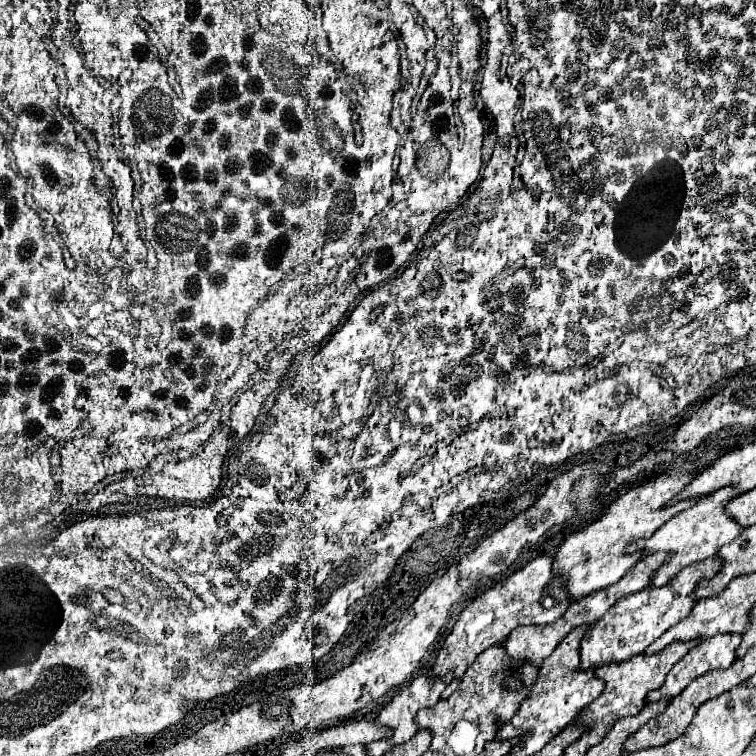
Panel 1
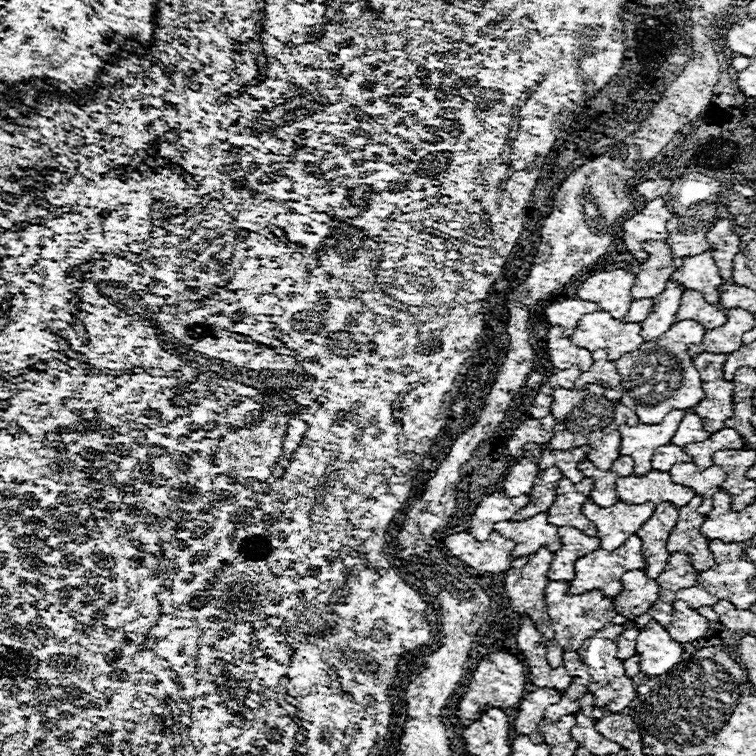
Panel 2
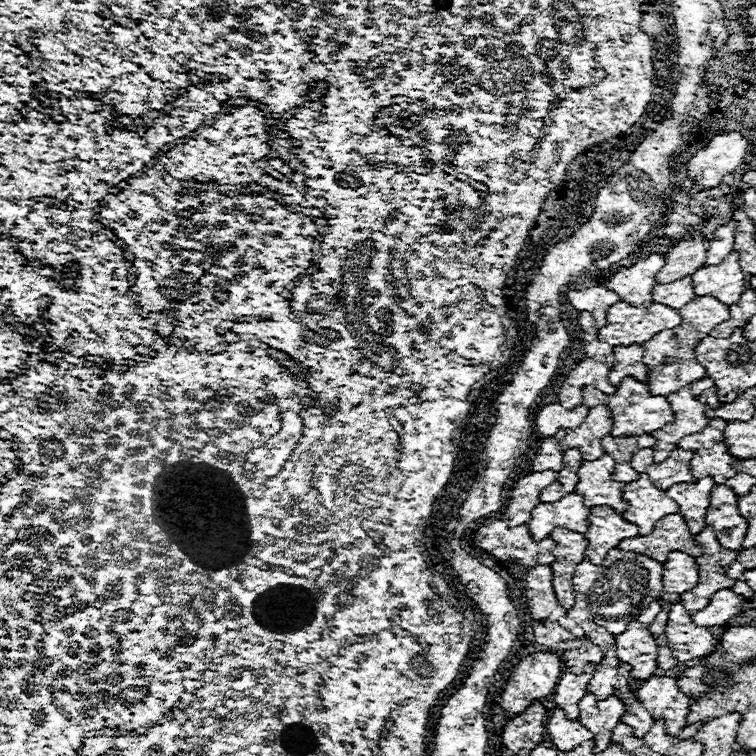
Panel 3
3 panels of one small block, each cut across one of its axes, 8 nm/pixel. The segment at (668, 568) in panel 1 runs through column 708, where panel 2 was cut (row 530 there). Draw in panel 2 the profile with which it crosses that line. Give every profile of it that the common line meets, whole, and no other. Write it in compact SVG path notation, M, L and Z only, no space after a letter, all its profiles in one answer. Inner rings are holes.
M546 512L544 514L536 514L528 520L522 522L500 522L494 526L496 532L500 532L504 538L514 540L516 548L512 550L514 558L522 558L522 556L530 556L534 554L538 548L546 546L552 552L558 552L562 542L558 538L558 528L546 522Z

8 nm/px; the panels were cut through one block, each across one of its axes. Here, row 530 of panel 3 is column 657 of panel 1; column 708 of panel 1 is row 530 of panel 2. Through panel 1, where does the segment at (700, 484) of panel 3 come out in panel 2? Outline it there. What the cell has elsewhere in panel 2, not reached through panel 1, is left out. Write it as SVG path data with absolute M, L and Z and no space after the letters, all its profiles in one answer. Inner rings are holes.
M660 504L656 506L652 518L648 518L648 522L644 522L644 526L640 526L640 530L636 532L636 536L640 536L642 540L642 554L646 558L644 570L648 578L658 578L660 570L668 562L670 554L666 552L666 538L676 526L676 520L678 508Z

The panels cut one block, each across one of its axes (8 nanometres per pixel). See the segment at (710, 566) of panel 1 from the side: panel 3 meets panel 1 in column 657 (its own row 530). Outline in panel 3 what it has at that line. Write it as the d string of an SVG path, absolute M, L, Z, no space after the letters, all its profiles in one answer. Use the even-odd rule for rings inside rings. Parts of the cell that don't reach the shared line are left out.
M594 506L592 514L588 518L588 550L586 556L594 562L600 564L608 550L616 548L624 538L634 538L638 536L638 526L632 526L624 522L622 514L616 514L610 506Z

